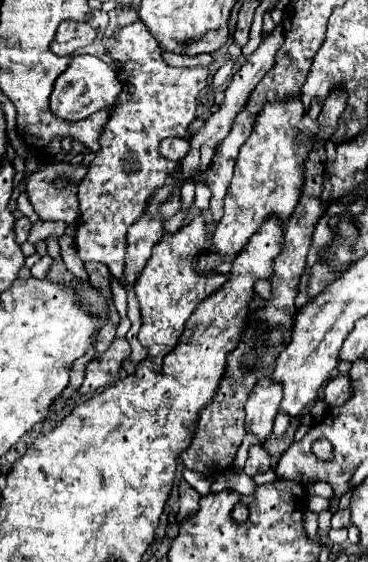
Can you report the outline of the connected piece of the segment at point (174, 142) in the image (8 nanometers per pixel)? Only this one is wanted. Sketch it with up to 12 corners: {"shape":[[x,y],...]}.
{"shape":[[169,137],[161,141],[161,155],[179,161],[189,151],[189,139]]}

